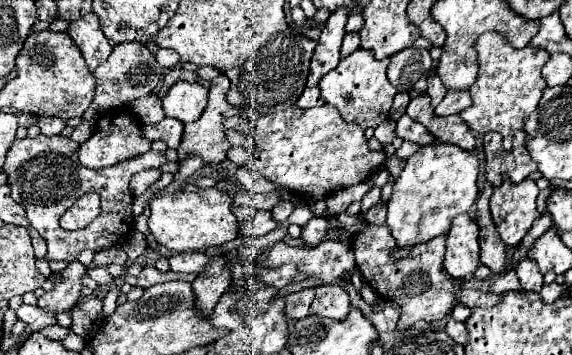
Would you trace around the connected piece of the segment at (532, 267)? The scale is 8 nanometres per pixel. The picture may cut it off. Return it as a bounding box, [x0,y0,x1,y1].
[517,258,543,292]

